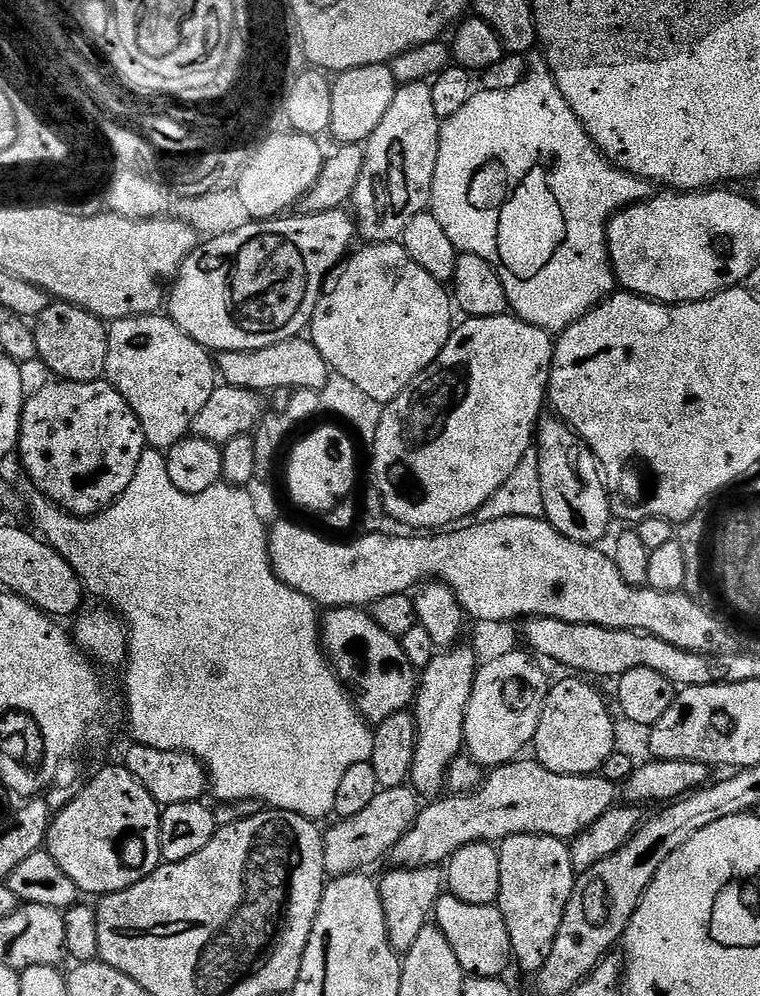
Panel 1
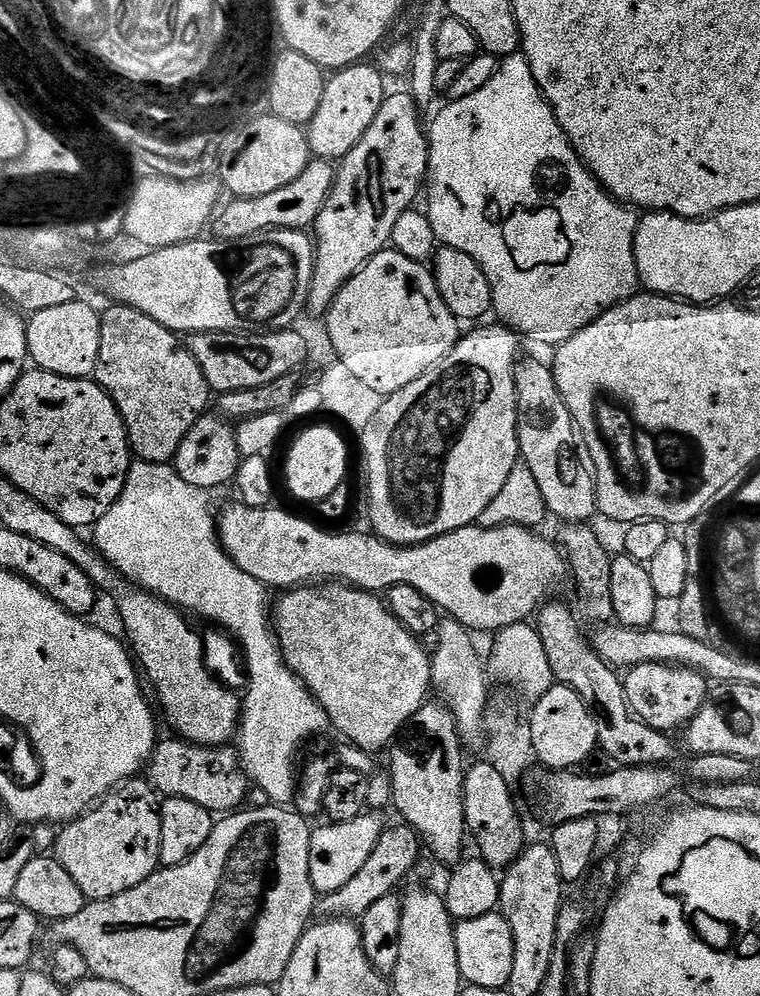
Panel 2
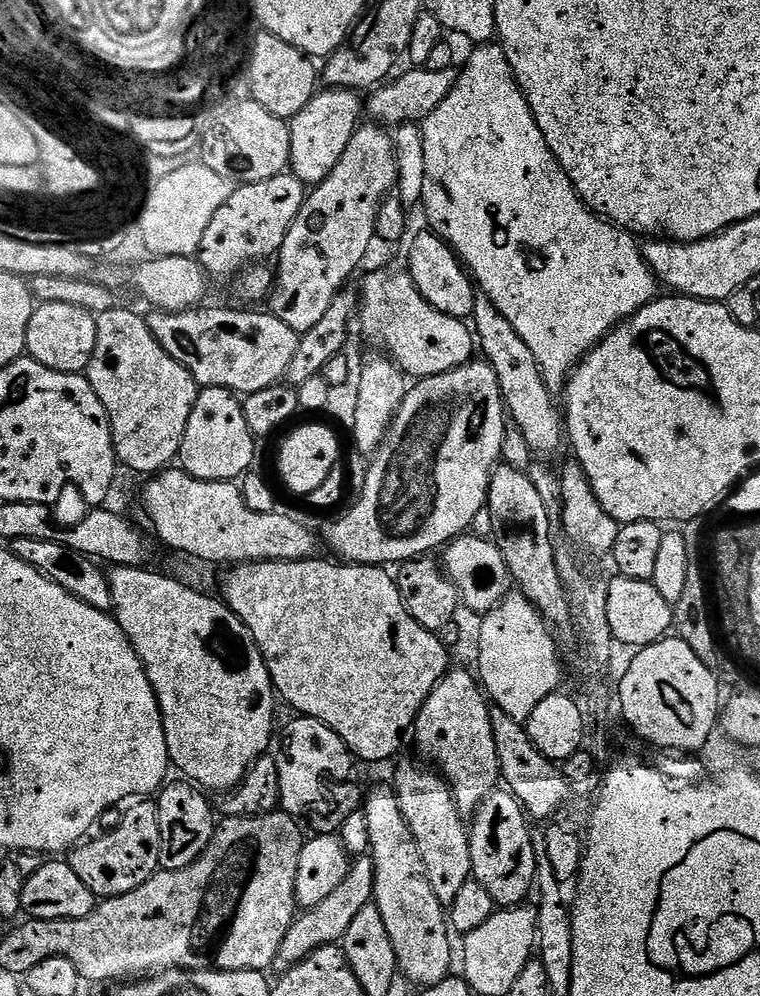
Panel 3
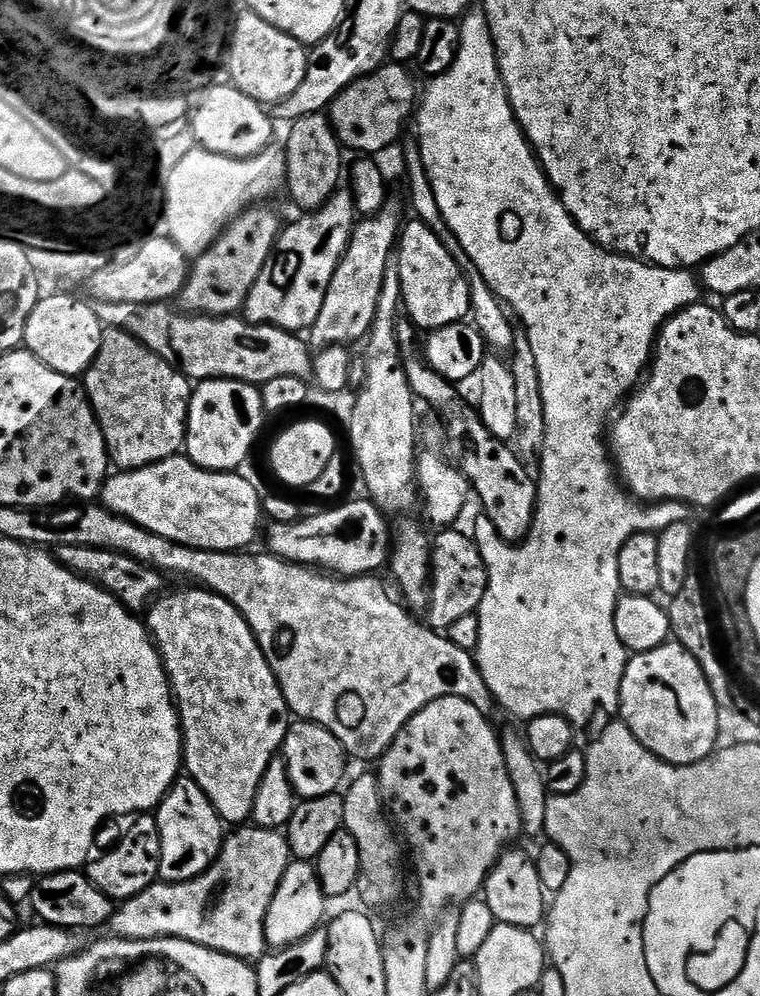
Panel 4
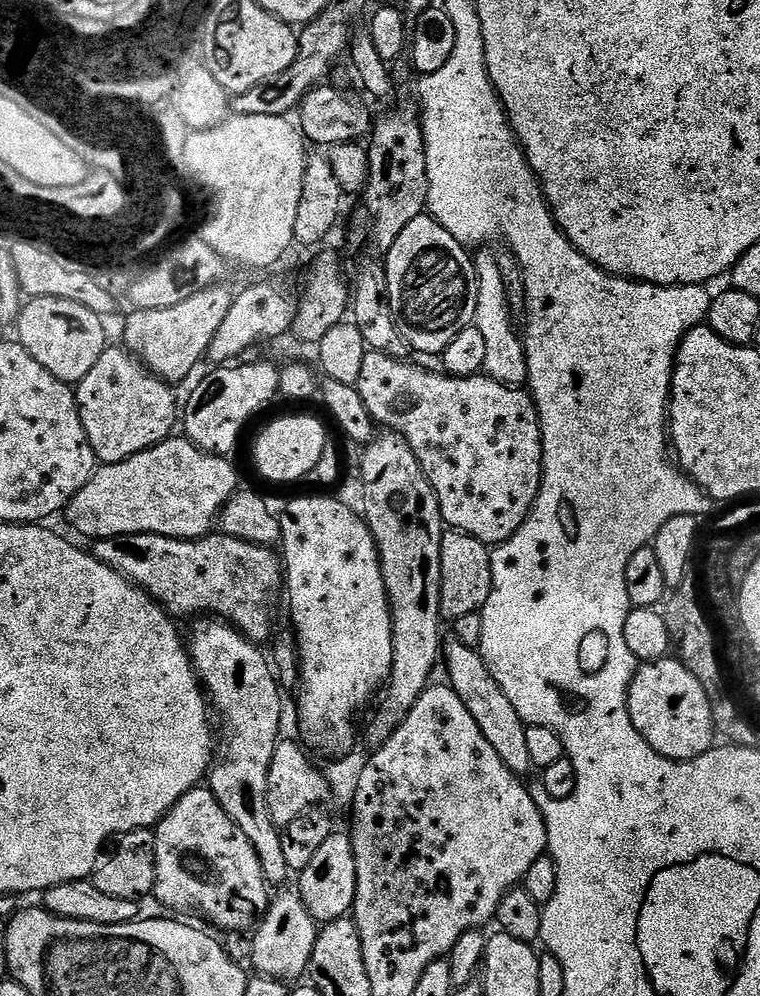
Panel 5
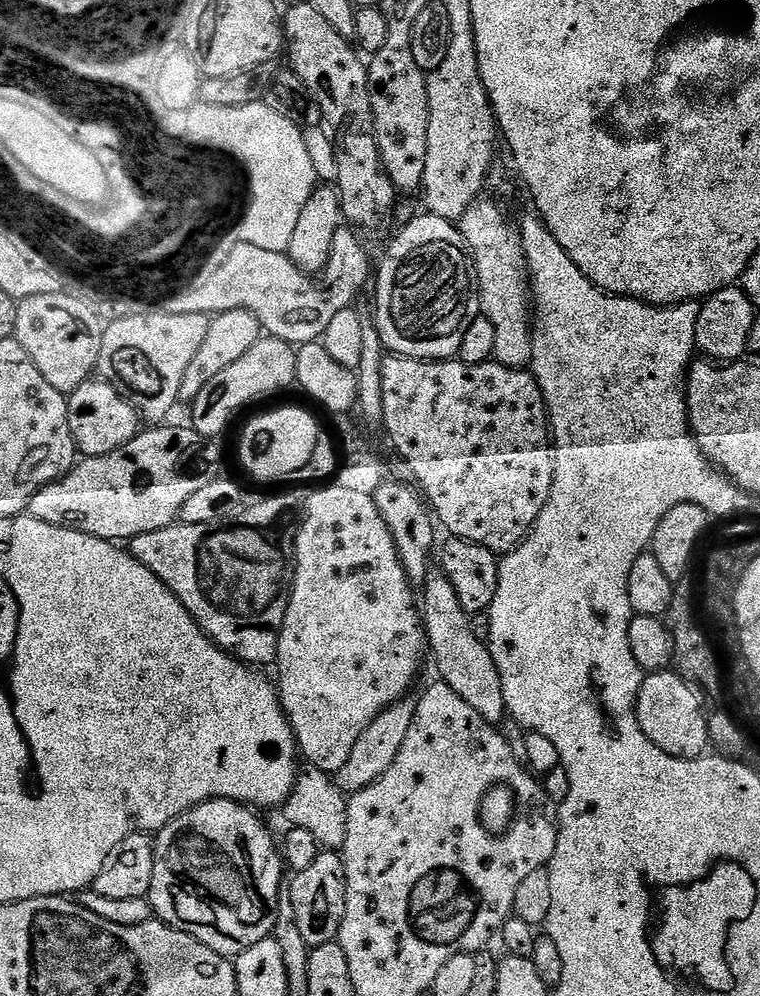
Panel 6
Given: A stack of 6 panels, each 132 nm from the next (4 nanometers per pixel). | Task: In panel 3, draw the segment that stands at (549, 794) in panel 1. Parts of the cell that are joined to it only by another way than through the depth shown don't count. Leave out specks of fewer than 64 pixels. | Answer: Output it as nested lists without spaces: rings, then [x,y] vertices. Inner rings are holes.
[[[365,854],[351,861],[346,878],[318,906],[303,909],[293,920],[290,930],[286,930],[286,938],[278,946],[278,954],[274,954],[271,971],[276,974],[289,972],[296,964],[301,964],[314,950],[336,946],[343,941],[346,930],[350,930],[350,922],[354,922],[358,910],[373,903],[374,897],[374,862],[371,855]]]

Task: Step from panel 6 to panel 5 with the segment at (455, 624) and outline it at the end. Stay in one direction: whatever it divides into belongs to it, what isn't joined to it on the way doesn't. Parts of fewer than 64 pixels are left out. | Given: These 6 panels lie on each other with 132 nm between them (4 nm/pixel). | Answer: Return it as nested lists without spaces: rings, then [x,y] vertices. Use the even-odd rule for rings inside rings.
[[[452,640],[443,647],[442,662],[446,666],[449,687],[453,688],[460,697],[466,710],[474,717],[474,722],[482,730],[486,740],[497,751],[502,762],[506,763],[509,770],[519,776],[526,775],[533,767],[530,762],[530,754],[526,747],[526,728],[518,712],[510,703],[510,698],[502,694],[501,687],[494,682],[494,676],[490,674],[489,668],[485,666],[477,649],[462,646],[458,641]]]

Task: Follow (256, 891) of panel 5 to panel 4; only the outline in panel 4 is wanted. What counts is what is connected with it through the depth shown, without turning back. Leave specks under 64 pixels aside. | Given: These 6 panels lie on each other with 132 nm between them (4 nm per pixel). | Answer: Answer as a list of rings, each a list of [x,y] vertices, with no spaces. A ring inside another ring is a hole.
[[[191,778],[177,779],[155,809],[154,827],[160,835],[160,874],[164,882],[177,884],[202,875],[215,860],[226,839],[226,825],[214,810],[210,798]]]

